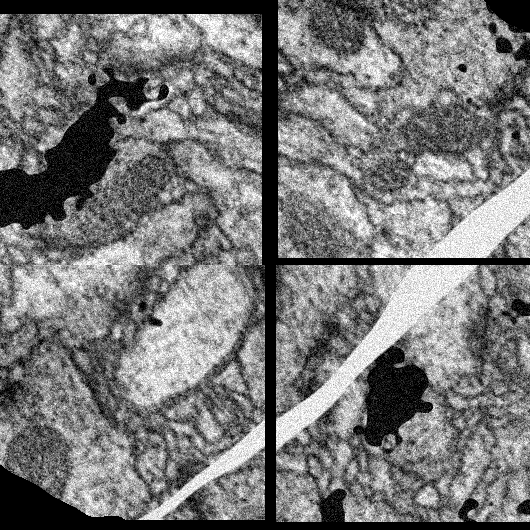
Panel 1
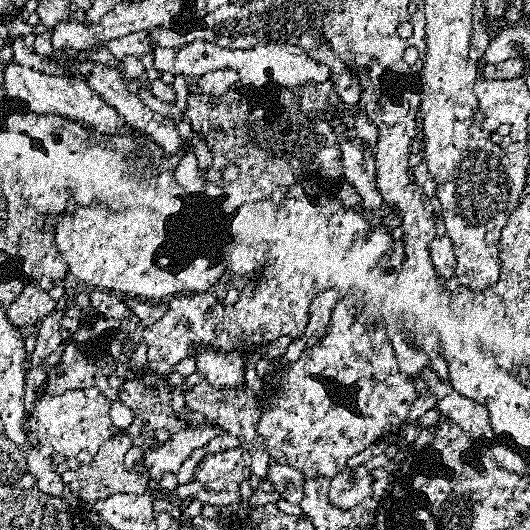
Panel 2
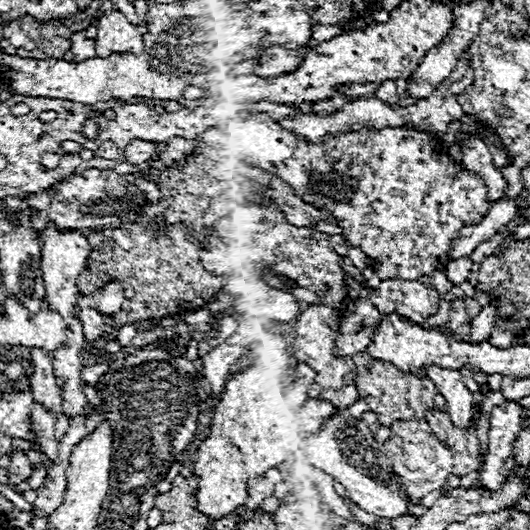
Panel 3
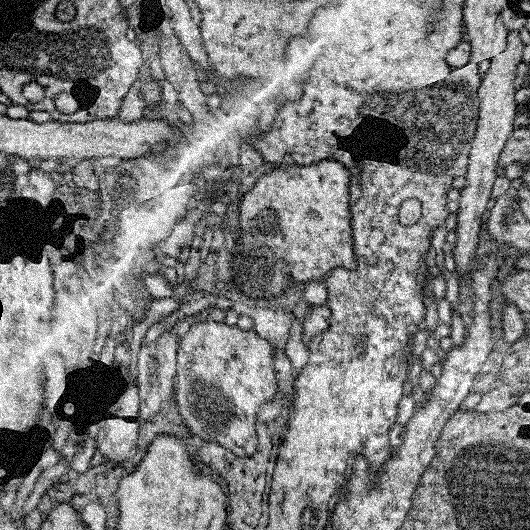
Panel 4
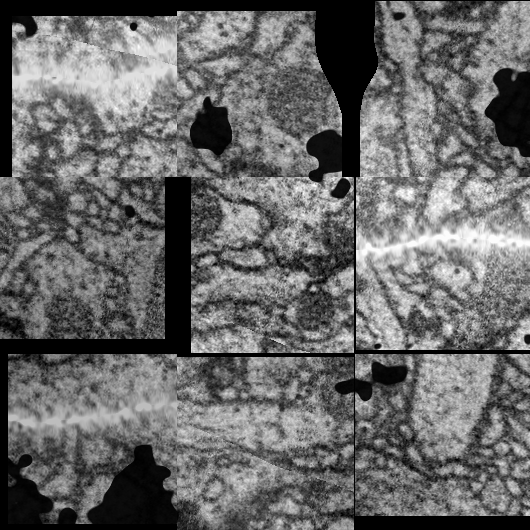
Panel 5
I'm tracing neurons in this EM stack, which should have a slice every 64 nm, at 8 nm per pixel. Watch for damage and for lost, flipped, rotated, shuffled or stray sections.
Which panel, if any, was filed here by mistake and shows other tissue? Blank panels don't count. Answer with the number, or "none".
4

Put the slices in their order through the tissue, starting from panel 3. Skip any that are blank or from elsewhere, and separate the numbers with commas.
3, 2, 5, 1

